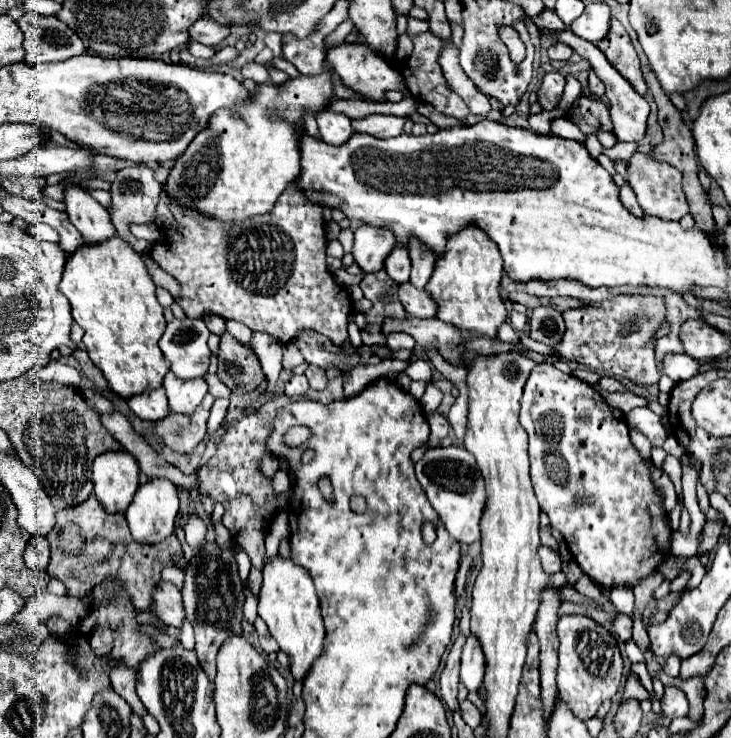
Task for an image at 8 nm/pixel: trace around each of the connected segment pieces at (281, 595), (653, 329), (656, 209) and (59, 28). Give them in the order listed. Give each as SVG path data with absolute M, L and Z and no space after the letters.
M279 556L265 564L263 586L259 592L259 616L267 624L271 636L277 640L279 648L289 656L293 678L303 680L311 670L313 662L323 654L325 638L319 600L313 590L313 580L309 580L309 574L305 574L301 566L293 566L291 560L283 560Z
M613 296L603 302L567 310L563 314L567 332L561 346L555 346L561 358L585 364L589 370L627 378L635 384L657 384L661 372L655 360L655 334L665 320L663 296Z
M635 154L627 166L629 184L637 194L637 200L647 216L657 216L661 220L681 220L689 206L685 202L685 194L681 188L681 172L665 162L657 162L645 154Z
M27 12L17 20L17 24L25 36L25 60L29 64L63 62L87 50L83 40L55 16Z

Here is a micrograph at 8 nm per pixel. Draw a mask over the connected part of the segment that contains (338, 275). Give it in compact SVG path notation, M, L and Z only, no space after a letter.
M341 267L339 270L336 270L333 273L333 276L338 284L345 287L349 287L355 284L358 285L363 277L362 274L356 276L349 274L343 267Z

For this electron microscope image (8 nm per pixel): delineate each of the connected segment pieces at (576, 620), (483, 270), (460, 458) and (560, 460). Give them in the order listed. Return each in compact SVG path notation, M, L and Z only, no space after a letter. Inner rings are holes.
M561 616L557 624L559 636L559 668L557 668L557 686L559 694L565 698L565 704L581 720L595 716L603 700L613 698L621 684L623 660L617 648L617 640L595 620L587 616Z
M477 226L451 234L445 250L435 260L435 270L425 286L433 298L437 298L437 318L457 328L471 330L489 338L497 336L497 328L507 320L505 304L499 294L499 282L503 276L503 260L489 236Z
M449 446L449 448L429 448L425 456L415 462L415 476L425 490L431 506L441 516L447 532L461 544L473 544L481 538L479 520L485 510L487 494L485 494L485 482L481 476L481 470L475 464L473 454L469 454L461 446Z
M539 364L533 368L527 384L525 384L525 392L523 392L523 398L521 398L521 426L525 428L525 432L529 434L529 458L531 458L531 482L533 482L533 488L535 488L535 496L539 500L539 506L547 512L549 516L549 524L561 532L561 536L565 538L567 542L567 548L571 552L571 558L579 564L579 568L599 586L605 586L605 588L615 588L615 586L635 586L641 578L649 576L651 572L657 570L657 566L663 562L665 556L669 556L669 538L671 538L671 528L669 528L669 520L665 516L665 510L663 510L663 500L661 500L661 494L657 492L657 488L653 486L651 482L651 476L649 476L649 464L645 460L641 460L639 452L633 448L631 444L631 438L629 438L629 428L625 424L625 416L621 410L617 408L611 408L605 398L593 390L593 386L581 382L579 378L571 376L571 374L565 374L557 368L553 368L551 364ZM575 500L581 500L583 504L577 506Z

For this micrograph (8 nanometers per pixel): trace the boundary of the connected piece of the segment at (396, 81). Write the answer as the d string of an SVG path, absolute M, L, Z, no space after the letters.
M343 42L341 46L329 48L327 50L327 62L337 72L343 86L347 86L357 96L371 100L371 102L387 102L387 98L385 98L387 90L399 90L399 88L405 87L401 74L397 70L393 70L382 56L375 54L365 44L345 44Z

